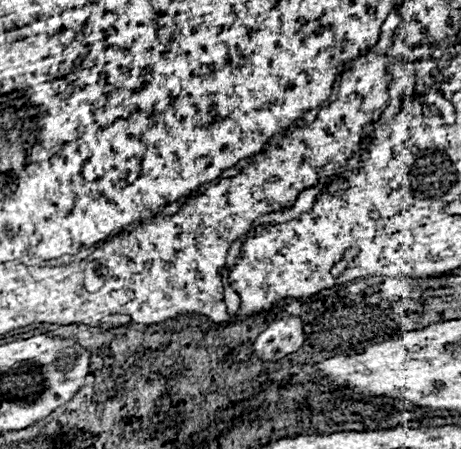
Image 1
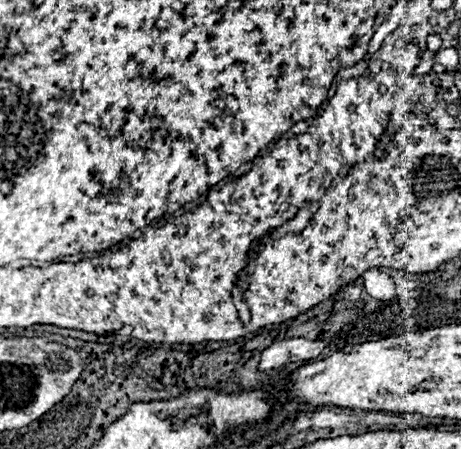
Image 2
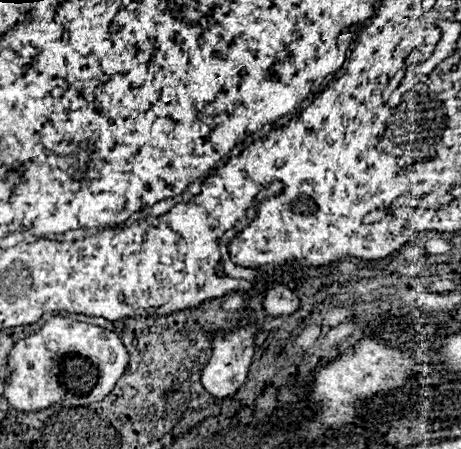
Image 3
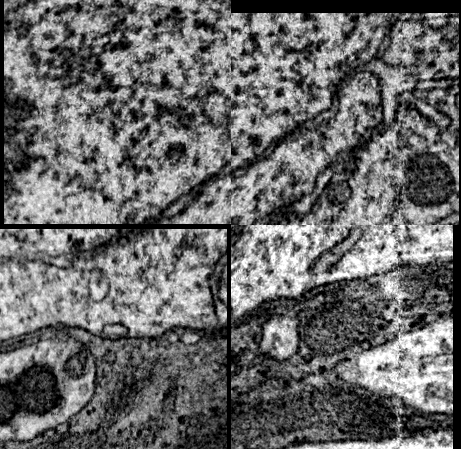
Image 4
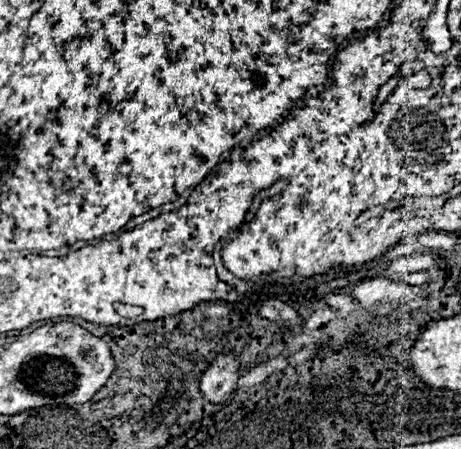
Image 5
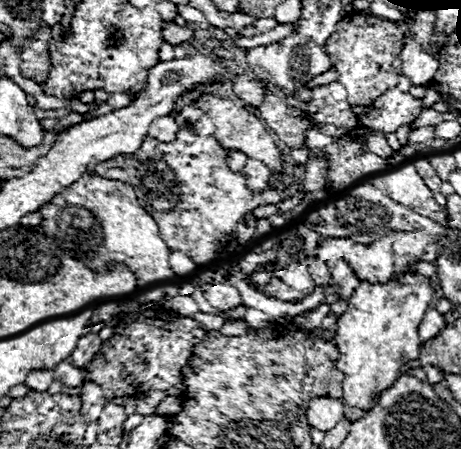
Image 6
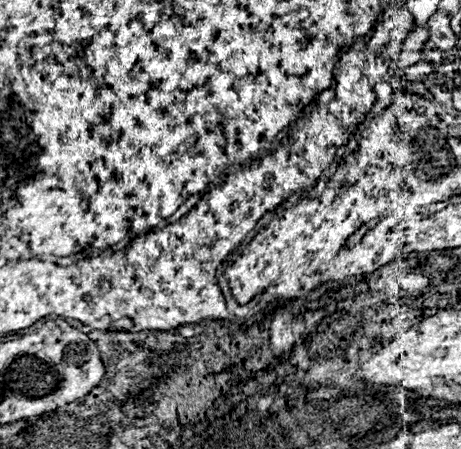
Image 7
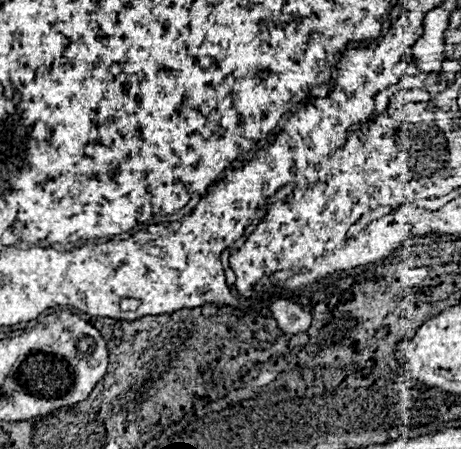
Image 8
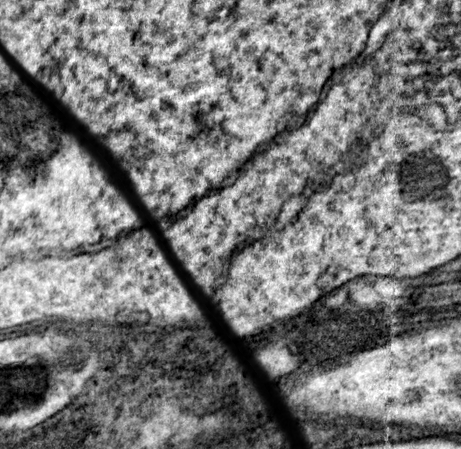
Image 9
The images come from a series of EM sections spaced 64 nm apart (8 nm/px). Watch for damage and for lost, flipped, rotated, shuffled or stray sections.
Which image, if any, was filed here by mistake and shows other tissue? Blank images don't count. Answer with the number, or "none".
6

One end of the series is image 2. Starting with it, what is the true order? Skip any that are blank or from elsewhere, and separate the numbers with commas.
2, 9, 1, 4, 7, 8, 5, 3

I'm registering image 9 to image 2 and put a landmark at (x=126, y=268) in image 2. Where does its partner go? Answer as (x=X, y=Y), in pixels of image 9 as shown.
(x=145, y=256)

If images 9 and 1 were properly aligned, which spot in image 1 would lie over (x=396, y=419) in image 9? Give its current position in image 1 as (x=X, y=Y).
(x=414, y=406)

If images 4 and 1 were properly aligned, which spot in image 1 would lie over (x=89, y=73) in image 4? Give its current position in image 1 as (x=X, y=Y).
(x=96, y=75)

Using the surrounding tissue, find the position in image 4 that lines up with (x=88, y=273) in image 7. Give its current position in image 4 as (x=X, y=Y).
(x=85, y=271)

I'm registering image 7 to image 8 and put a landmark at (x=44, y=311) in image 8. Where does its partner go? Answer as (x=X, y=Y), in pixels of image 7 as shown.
(x=39, y=319)

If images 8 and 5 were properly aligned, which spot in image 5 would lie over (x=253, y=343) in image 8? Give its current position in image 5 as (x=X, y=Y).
(x=251, y=346)

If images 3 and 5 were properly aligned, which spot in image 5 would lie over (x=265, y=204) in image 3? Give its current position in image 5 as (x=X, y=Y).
(x=262, y=203)

